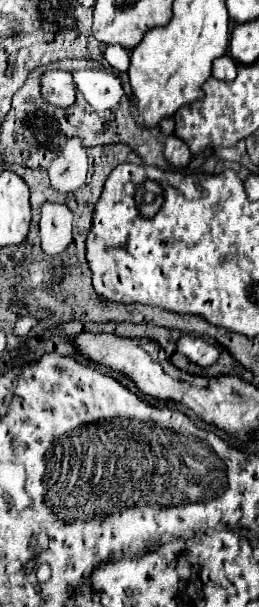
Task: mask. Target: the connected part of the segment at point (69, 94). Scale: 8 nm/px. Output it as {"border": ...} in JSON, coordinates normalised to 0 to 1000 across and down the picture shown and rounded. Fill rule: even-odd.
{"border":[[[170,119],[154,129],[154,155],[201,175],[255,178],[293,165],[293,145],[278,135],[278,119]]]}

